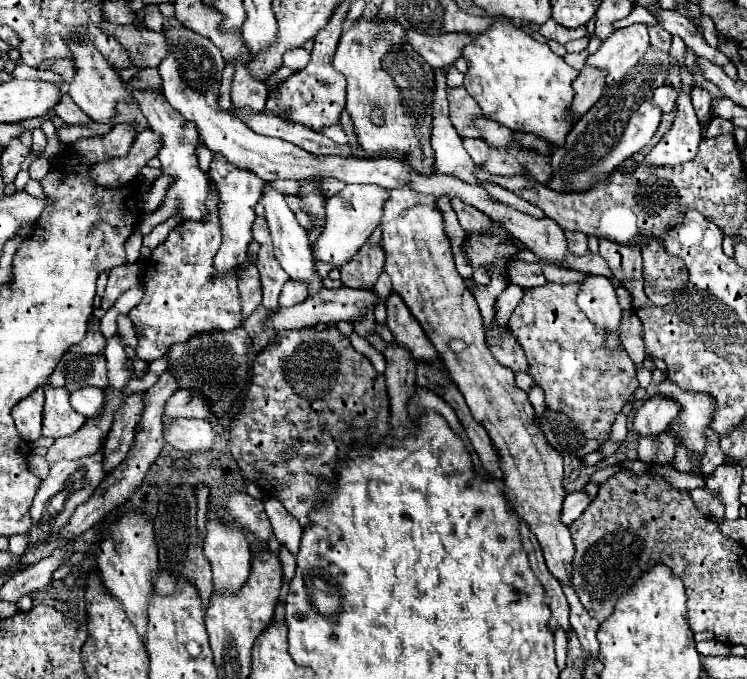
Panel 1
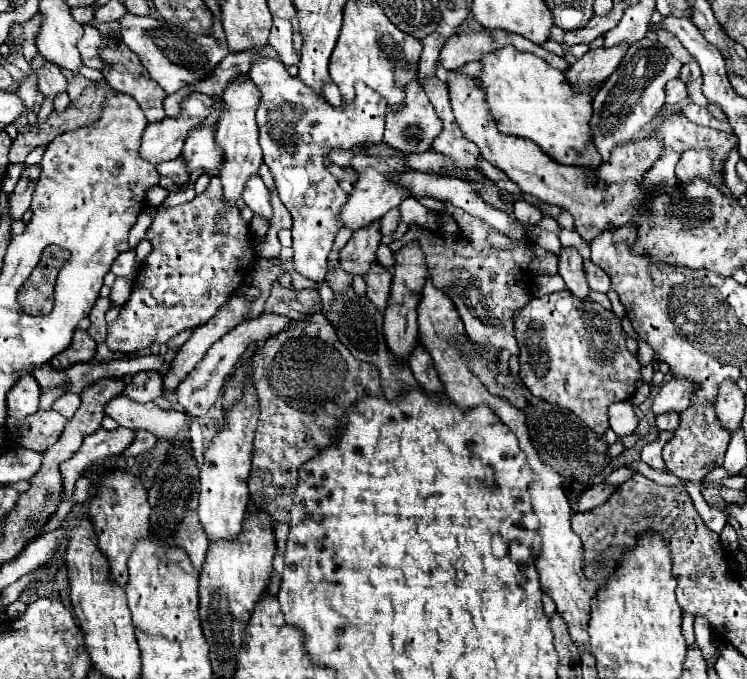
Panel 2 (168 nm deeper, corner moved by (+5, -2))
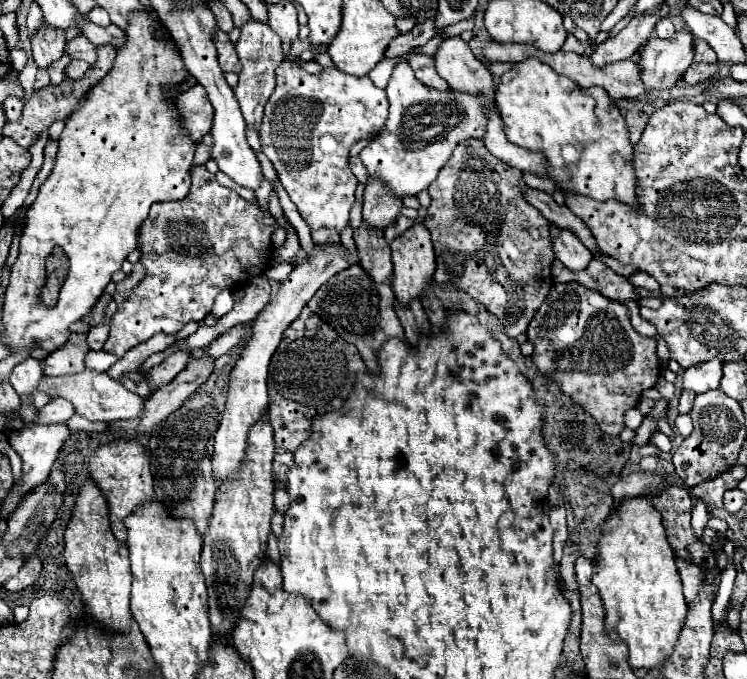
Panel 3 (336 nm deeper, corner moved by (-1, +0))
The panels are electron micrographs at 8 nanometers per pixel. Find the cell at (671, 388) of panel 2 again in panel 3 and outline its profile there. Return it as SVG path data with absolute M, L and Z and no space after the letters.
M710 359L696 367L686 369L682 383L684 389L692 389L694 393L706 393L710 389L718 389L720 379L722 379L722 361Z

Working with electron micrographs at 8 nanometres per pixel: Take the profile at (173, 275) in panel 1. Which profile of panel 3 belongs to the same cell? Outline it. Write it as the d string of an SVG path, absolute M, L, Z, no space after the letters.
M194 165L190 193L180 201L162 201L150 207L146 221L138 229L140 263L146 267L146 277L130 291L124 303L118 305L112 317L110 335L102 351L116 355L118 359L138 343L146 341L154 333L178 333L188 321L202 321L212 305L214 297L224 289L236 289L248 277L262 273L262 267L272 261L272 233L280 229L278 221L268 209L262 209L258 201L246 201L236 191L222 187L204 165Z

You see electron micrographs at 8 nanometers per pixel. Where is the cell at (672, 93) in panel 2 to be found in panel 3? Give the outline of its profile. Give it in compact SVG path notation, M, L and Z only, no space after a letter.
M694 63L686 69L684 73L684 83L690 87L690 85L696 85L700 81L706 81L714 75L718 75L720 71L720 65L718 63Z

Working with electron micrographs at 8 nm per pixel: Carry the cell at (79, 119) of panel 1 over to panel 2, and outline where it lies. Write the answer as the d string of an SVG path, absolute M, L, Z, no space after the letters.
M48 63L44 69L38 71L38 89L46 99L56 99L60 93L64 93L68 87L66 77L60 73L58 65Z

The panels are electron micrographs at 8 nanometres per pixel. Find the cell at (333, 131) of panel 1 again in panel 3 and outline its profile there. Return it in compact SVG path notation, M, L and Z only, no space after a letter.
M282 61L276 69L276 89L264 107L260 145L264 155L272 161L280 183L288 191L290 199L296 203L300 215L310 225L310 229L330 227L340 233L348 225L348 213L354 203L354 191L358 185L358 179L348 167L348 151L362 137L370 133L380 133L386 121L386 113L386 91L378 89L368 75L354 77L348 73L340 73L336 67L324 69L324 75L312 75L290 61Z

